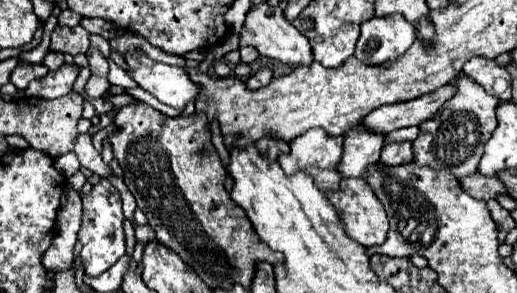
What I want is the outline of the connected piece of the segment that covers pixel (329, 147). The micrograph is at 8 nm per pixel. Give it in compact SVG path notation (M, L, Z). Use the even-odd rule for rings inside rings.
M311 128L299 140L291 142L289 156L281 156L279 164L287 176L305 172L315 180L315 186L327 194L339 188L341 176L335 164L343 152L343 136L331 138L321 128Z

